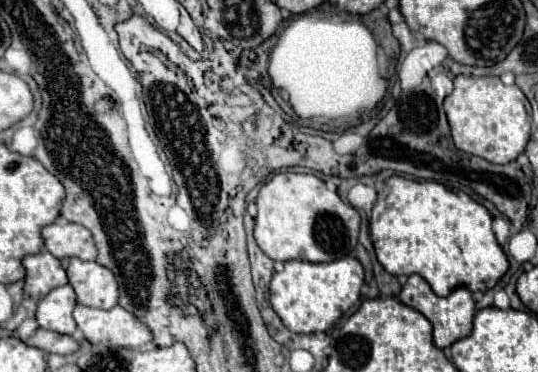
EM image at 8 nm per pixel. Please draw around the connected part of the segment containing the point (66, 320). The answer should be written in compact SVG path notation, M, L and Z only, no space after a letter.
M70 284L50 290L40 302L36 320L40 328L54 330L60 334L74 334L76 322L72 318L72 310L76 306L76 294Z

